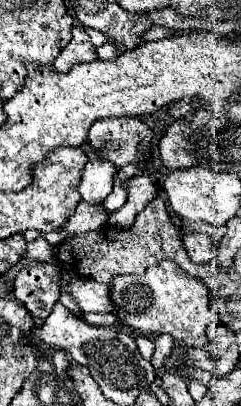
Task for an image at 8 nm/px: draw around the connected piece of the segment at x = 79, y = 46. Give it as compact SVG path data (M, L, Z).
M72 28L72 42L60 52L60 56L54 60L54 68L58 72L68 72L72 66L76 64L84 64L84 62L92 62L96 60L96 48L90 42L90 36L86 34L84 28Z

